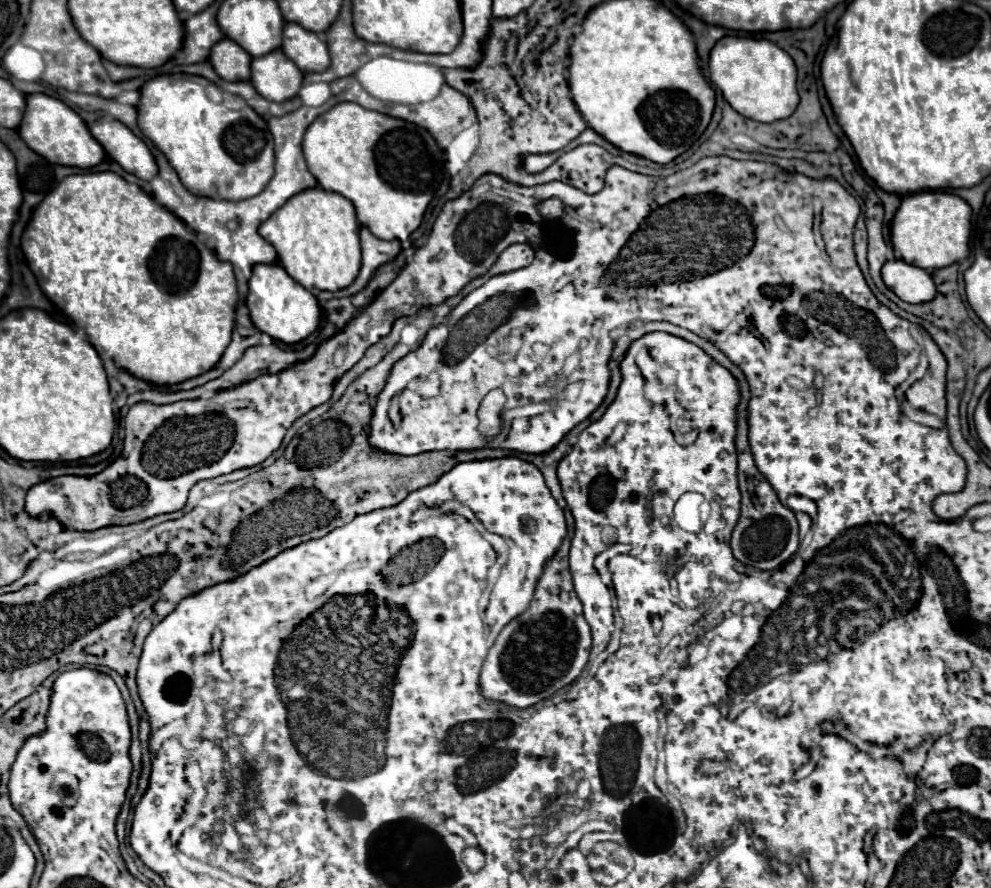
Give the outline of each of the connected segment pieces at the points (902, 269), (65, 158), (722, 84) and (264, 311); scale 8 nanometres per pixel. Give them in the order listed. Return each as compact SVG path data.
M902 259L888 261L882 267L882 279L884 285L906 303L926 303L936 297L932 275L928 275L924 269L904 263Z
M32 93L26 97L26 113L22 125L18 127L18 133L30 149L46 157L46 161L50 163L90 169L104 159L102 145L90 135L86 123L78 117L78 113L72 111L62 101L48 97L44 93Z
M722 37L710 51L708 69L712 83L722 91L730 107L748 119L772 123L790 117L798 105L796 65L786 51L768 39Z
M256 265L252 269L248 287L250 289L246 295L246 305L250 309L250 319L260 331L268 333L272 339L284 343L298 343L318 327L320 307L316 297L308 289L298 285L298 281L294 281L282 265Z

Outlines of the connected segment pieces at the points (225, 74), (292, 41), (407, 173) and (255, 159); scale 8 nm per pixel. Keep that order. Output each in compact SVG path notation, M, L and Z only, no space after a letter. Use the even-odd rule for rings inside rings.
M224 37L212 47L210 59L214 71L226 81L248 81L252 57L234 41Z
M286 23L282 51L304 73L326 71L328 65L330 65L330 55L328 55L326 41L320 35L308 31L308 29L302 29L296 23Z
M338 103L308 127L302 141L302 151L306 165L316 177L318 185L326 191L336 191L350 199L360 225L368 227L370 233L378 239L406 241L410 233L420 227L424 211L432 199L434 155L438 153L438 145L426 129L390 115L364 109L358 103Z
M172 73L172 75L158 75L150 81L146 81L140 89L140 103L138 103L138 127L140 131L166 155L168 163L174 167L174 171L178 173L178 177L182 179L182 183L194 193L194 195L202 195L202 197L210 197L210 199L228 199L228 201L242 201L242 199L250 199L254 195L258 195L266 185L268 181L272 179L274 175L274 141L272 141L272 133L266 125L266 121L254 113L254 109L250 109L246 105L246 101L242 101L242 97L238 95L232 95L232 93L226 93L222 91L222 101L220 103L214 103L208 99L208 89L210 81L200 77L200 75L186 75L186 73Z

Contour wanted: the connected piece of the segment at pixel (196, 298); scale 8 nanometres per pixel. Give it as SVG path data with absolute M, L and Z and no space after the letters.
M90 171L64 177L64 179L58 183L58 187L56 187L54 191L50 191L50 193L44 197L44 201L34 209L32 219L30 219L30 223L28 223L26 231L24 231L24 235L22 235L22 251L24 251L24 255L26 255L26 261L28 261L30 269L32 269L32 273L36 275L36 279L38 279L38 283L40 283L40 289L46 293L48 299L54 303L57 309L54 312L54 316L57 311L61 311L61 313L66 317L70 317L70 319L72 319L72 323L76 325L76 329L80 329L80 331L84 331L84 333L86 333L88 341L103 360L112 359L118 367L126 369L126 371L128 371L128 373L132 373L134 377L146 379L146 381L150 381L150 383L154 383L154 385L174 385L174 383L180 383L180 381L186 381L186 379L198 377L198 375L202 375L202 373L210 371L210 369L220 361L222 353L226 351L226 347L228 347L228 343L230 343L230 335L232 335L232 327L234 327L234 307L236 307L236 299L238 299L238 293L236 293L236 279L234 279L234 273L232 273L232 265L230 265L230 263L226 263L226 261L220 261L220 259L214 255L214 251L212 251L212 249L208 249L208 247L206 247L206 243L204 243L204 241L200 241L200 239L196 237L196 233L194 233L194 231L192 231L192 229L190 229L182 219L178 219L172 211L168 211L166 207L158 205L158 203L156 203L148 193L144 193L138 185L124 181L120 175L116 175L114 172Z

